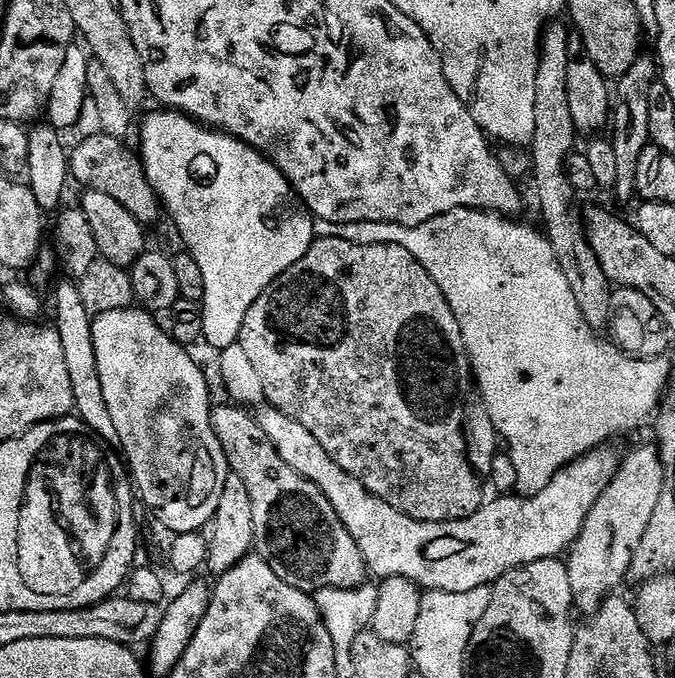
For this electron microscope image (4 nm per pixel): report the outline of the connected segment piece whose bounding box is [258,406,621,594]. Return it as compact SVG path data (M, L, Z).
M271 406L261 407L258 419L262 430L266 430L266 436L270 438L270 442L274 442L278 454L282 454L282 462L286 462L286 466L292 467L298 474L302 474L302 478L314 482L314 486L318 486L318 490L326 494L330 506L334 506L334 514L338 514L350 538L358 542L358 550L371 575L373 572L376 578L401 576L414 581L421 589L434 592L462 594L466 590L486 588L495 584L510 570L520 568L524 564L563 557L576 543L584 520L590 514L594 502L602 498L602 490L610 486L614 474L620 468L621 461L621 457L616 456L612 446L595 448L594 451L587 452L585 456L579 456L577 460L570 462L562 470L558 470L550 486L546 486L546 490L538 490L538 494L533 496L500 494L495 497L497 500L489 499L477 512L470 514L470 518L447 520L439 524L410 518L394 510L394 506L382 502L382 498L370 494L370 490L366 490L366 486L362 486L360 480L346 474L346 470L342 470L342 466L338 466L338 462L334 462L330 454L322 450L322 442L318 442L318 438L314 438L314 434L310 434L310 430L302 426L302 422L282 414L277 408Z

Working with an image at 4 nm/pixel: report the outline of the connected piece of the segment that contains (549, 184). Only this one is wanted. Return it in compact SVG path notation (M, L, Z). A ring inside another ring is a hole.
M560 22L549 23L540 37L538 79L534 81L534 138L530 142L530 176L536 179L536 200L540 203L540 216L544 219L542 231L552 243L554 258L558 258L558 266L562 266L562 274L566 274L566 282L570 282L574 302L578 302L582 318L592 329L604 330L612 313L614 285L606 278L606 270L602 270L602 262L598 262L594 250L590 250L581 213L576 213L578 193L572 189L564 173L566 158L577 147L578 133L574 118L570 118L570 97L566 94L566 66L570 66L572 61L568 54L570 28L567 23L556 23Z

